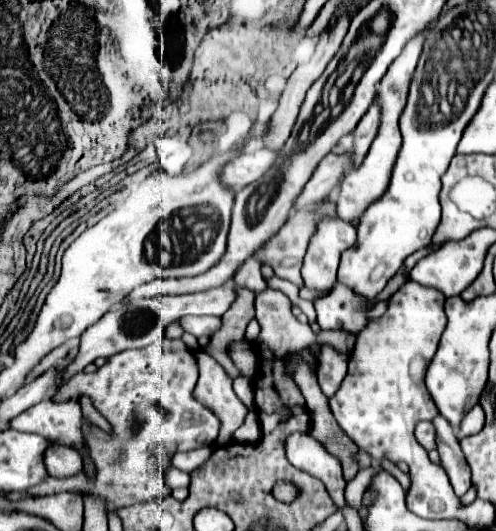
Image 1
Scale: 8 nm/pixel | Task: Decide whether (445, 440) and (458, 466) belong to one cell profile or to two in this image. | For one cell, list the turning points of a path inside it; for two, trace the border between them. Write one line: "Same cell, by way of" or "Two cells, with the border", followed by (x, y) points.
Same cell, by way of (454, 446)

